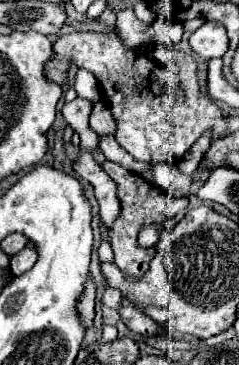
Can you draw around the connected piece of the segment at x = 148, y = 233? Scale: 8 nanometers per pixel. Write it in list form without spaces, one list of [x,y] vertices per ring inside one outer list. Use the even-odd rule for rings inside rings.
[[[151,224],[147,225],[147,228],[143,228],[141,232],[139,232],[139,246],[141,248],[151,248],[151,246],[155,246],[159,240],[159,232],[163,226],[161,224]]]

